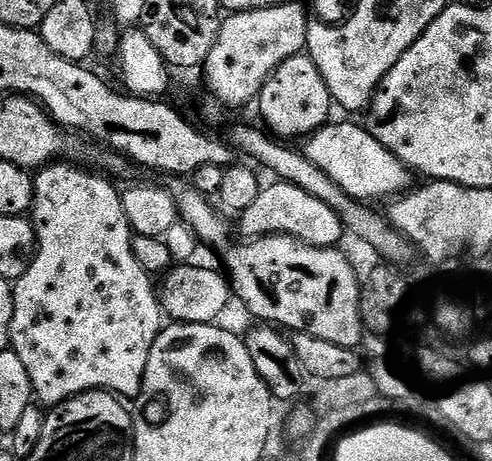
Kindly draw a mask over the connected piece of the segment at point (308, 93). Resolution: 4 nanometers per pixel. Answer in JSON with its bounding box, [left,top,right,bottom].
[259,53,334,139]

